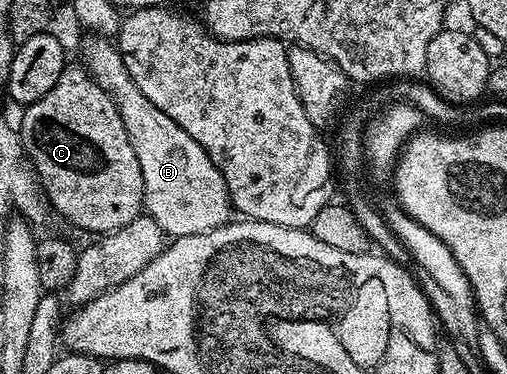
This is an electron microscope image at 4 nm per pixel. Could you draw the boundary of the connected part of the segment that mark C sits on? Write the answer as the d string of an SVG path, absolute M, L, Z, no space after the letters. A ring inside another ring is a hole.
M67 64L50 91L21 111L20 137L53 213L55 210L72 225L101 236L124 228L124 224L132 224L132 220L143 213L144 176L140 176L140 163L136 161L136 152L132 152L132 140L128 140L128 132L124 132L124 120L116 104L108 92L96 84L85 65L77 65Z

